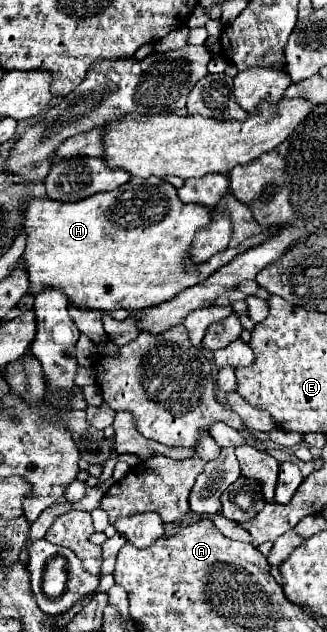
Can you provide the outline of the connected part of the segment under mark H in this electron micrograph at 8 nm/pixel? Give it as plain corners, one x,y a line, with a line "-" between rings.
131,177
125,185
121,185
121,189
113,189
109,193
97,193
97,195
91,195
87,199
81,199
77,203
59,203
59,201
53,201
53,199
31,199
27,209
25,209
25,223
23,227
27,229
29,233
29,239
27,239
27,247
25,247
25,253
21,255
21,261
25,261
27,265
27,271
29,271
29,283
31,283
31,289
29,293
39,293
43,287
61,287
65,291
65,295
69,297
69,303
77,305
77,307
83,307
83,309
99,309
99,311
111,311
111,309
127,309
127,311
133,311
133,309
147,309
147,307
153,307
153,305
161,305
163,301
169,301
173,299
177,293
193,287
193,285
199,285
201,281
205,281
207,277
211,277
219,267
227,265
229,261
233,261
233,257
241,255
245,249
253,249
253,245
261,245
265,243
273,233
277,233
279,229
283,227
289,227
289,225
281,225
281,227
269,227
249,239
245,239
245,243
241,243
237,249
225,249
217,255
213,255
209,261
205,263
193,263
191,257
189,257
189,249
193,247
193,237
197,233
197,229
205,229
205,225
209,223
209,217
211,217
211,209
205,209
203,205
197,205
197,203
183,203
179,197
177,197
177,189
163,181
163,179
157,179
157,177
149,177
149,179
141,179
141,177

